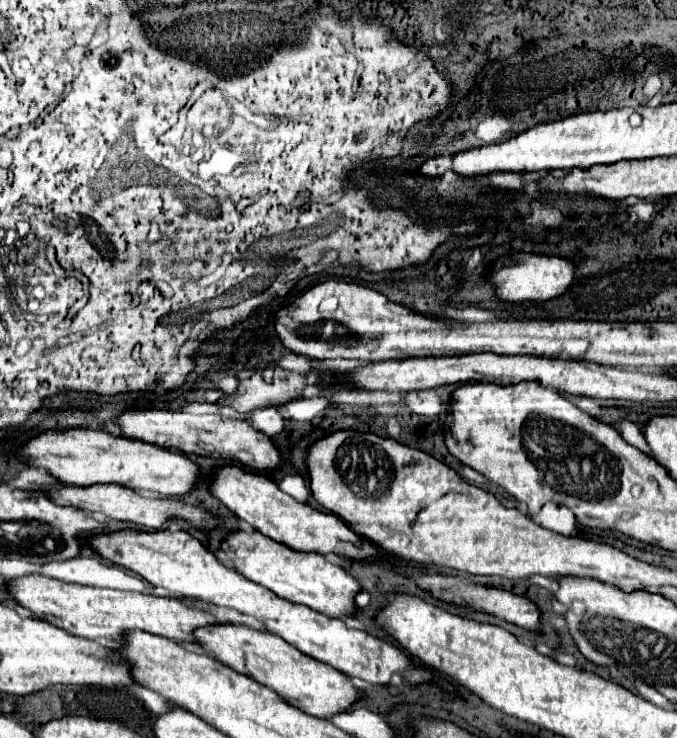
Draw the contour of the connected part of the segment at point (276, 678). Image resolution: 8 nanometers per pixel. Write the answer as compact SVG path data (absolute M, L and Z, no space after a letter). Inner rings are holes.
M213 625L197 629L195 635L201 647L213 653L221 663L235 669L237 673L253 677L257 683L271 687L285 701L293 703L313 717L331 719L339 713L349 711L353 703L363 697L363 691L359 691L341 671L301 653L297 647L289 645L285 639L273 633L255 631L245 625Z

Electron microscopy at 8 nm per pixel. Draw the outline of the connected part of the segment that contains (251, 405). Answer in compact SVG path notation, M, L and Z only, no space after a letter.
M277 367L275 381L269 385L263 381L261 371L253 371L253 377L241 381L241 387L245 387L243 395L221 395L217 405L225 407L225 403L229 403L229 407L241 413L249 413L257 407L269 407L269 405L279 407L287 401L301 397L301 391L307 387L307 375Z

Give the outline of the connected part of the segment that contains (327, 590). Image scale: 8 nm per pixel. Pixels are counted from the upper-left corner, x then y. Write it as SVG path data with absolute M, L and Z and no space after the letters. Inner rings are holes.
M259 531L229 533L221 545L221 551L237 565L237 571L243 577L253 583L257 581L261 587L273 591L281 599L307 605L327 617L341 619L355 615L355 595L361 591L359 581L339 565L329 563L319 553L297 553L287 545L261 535Z

